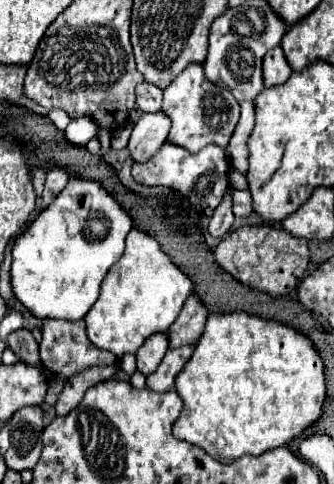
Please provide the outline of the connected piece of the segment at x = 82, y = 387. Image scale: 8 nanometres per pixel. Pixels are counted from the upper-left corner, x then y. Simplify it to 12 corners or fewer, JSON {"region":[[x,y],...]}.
{"region":[[90,368],[66,380],[56,414],[68,414],[84,392],[112,378],[120,368]]}

